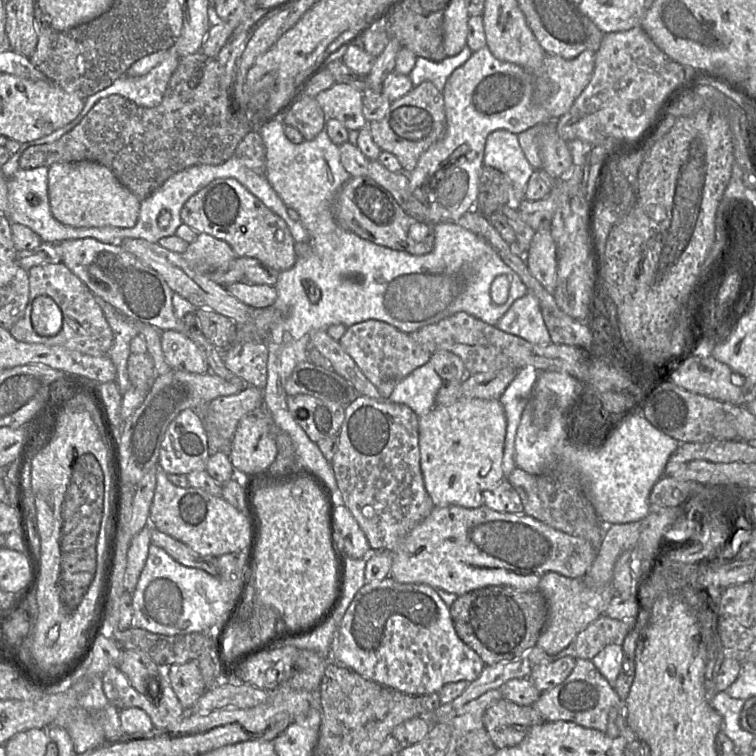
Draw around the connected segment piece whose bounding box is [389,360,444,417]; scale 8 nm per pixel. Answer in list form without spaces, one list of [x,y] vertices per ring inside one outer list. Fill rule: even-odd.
[[[429,360],[399,381],[389,400],[407,405],[421,417],[436,406],[436,394],[443,382]]]

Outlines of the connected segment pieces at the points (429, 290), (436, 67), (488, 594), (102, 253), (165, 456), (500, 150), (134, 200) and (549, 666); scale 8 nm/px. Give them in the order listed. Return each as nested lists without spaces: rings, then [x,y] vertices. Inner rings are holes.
[[[279,118],[256,129],[266,148],[264,176],[287,206],[290,218],[300,222],[308,232],[312,254],[308,258],[298,258],[293,267],[280,272],[274,285],[277,298],[271,306],[282,311],[285,317],[271,329],[266,342],[268,361],[267,383],[263,389],[264,406],[276,426],[292,439],[296,464],[319,476],[338,500],[340,491],[331,462],[323,456],[318,444],[313,442],[302,427],[294,421],[286,402],[285,382],[297,364],[308,360],[311,331],[327,331],[333,324],[350,327],[356,323],[375,319],[410,334],[457,312],[466,312],[503,332],[521,337],[535,345],[547,345],[551,343],[551,338],[538,299],[528,290],[519,275],[502,261],[484,239],[455,222],[434,226],[436,237],[434,248],[424,255],[412,255],[393,250],[364,240],[340,227],[334,219],[333,204],[340,188],[351,176],[341,164],[339,146],[331,142],[325,128],[313,140],[304,140],[300,144],[292,143],[284,134],[283,128],[284,124]],[[501,275],[509,279],[509,293],[503,304],[495,304],[490,296],[490,287],[495,278]]]
[[[466,45],[459,54],[453,57],[446,57],[440,62],[417,57],[414,68],[408,74],[409,78],[414,87],[417,87],[424,81],[429,81],[438,91],[443,92],[450,75],[454,70],[462,66],[472,54],[473,51]]]
[[[487,586],[458,596],[449,612],[459,638],[489,666],[519,658],[536,645],[546,625],[548,604],[539,590]]]
[[[82,238],[82,239],[72,239],[72,240],[65,240],[59,243],[55,244],[57,247],[57,251],[58,253],[62,256],[62,262],[87,286],[87,288],[95,295],[100,296],[101,298],[103,298],[106,302],[108,302],[109,304],[111,304],[114,308],[116,308],[118,311],[120,311],[121,313],[123,313],[124,315],[126,315],[128,318],[132,319],[132,320],[137,320],[137,321],[142,321],[143,323],[148,323],[151,324],[153,326],[155,326],[156,328],[158,328],[160,331],[164,331],[164,330],[176,330],[179,332],[184,333],[185,335],[187,335],[197,346],[198,348],[201,350],[201,352],[203,353],[203,355],[205,356],[207,365],[209,367],[208,372],[213,372],[214,375],[217,375],[223,379],[225,379],[226,381],[229,381],[235,385],[246,385],[246,386],[252,386],[252,385],[247,385],[247,383],[242,380],[240,377],[236,376],[234,373],[232,373],[225,365],[224,363],[224,359],[223,359],[223,352],[222,350],[220,350],[219,348],[217,348],[215,345],[213,345],[202,333],[202,331],[190,331],[183,319],[179,319],[176,317],[175,313],[174,313],[174,308],[173,308],[173,304],[172,304],[172,297],[173,297],[173,290],[168,286],[168,284],[165,282],[165,280],[163,279],[163,277],[156,272],[154,269],[152,269],[151,267],[147,266],[146,264],[144,264],[142,261],[140,261],[136,256],[134,256],[133,254],[131,254],[130,252],[127,252],[126,250],[124,250],[119,244],[108,244],[108,243],[104,243],[101,242],[99,240],[96,240],[94,238]]]
[[[197,410],[181,411],[169,424],[160,447],[158,466],[167,474],[204,471],[210,457],[208,437]]]
[[[505,130],[490,133],[485,143],[483,164],[509,178],[510,197],[506,205],[517,208],[525,200],[528,181],[535,171],[519,145],[518,136]]]
[[[78,161],[48,167],[48,195],[52,215],[73,227],[133,227],[139,216],[140,200],[106,166]]]
[[[563,657],[554,662],[540,664],[528,678],[540,692],[545,692],[562,683],[573,671],[575,664],[576,659],[573,657]]]

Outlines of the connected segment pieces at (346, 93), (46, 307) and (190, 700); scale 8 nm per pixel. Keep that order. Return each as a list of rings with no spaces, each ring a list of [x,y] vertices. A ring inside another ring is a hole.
[[[334,84],[315,96],[326,119],[336,119],[348,130],[359,131],[368,125],[363,116],[364,95],[347,84]]]
[[[38,296],[31,303],[31,322],[34,330],[41,336],[56,335],[63,322],[60,307],[47,296]]]
[[[196,661],[171,665],[167,668],[167,677],[185,710],[190,710],[197,700],[207,691]]]

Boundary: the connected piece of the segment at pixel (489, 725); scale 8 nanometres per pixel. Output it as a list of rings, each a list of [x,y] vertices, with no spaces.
[[[503,697],[491,704],[484,715],[484,726],[498,749],[519,744],[532,727],[544,722],[533,705],[519,705]]]

